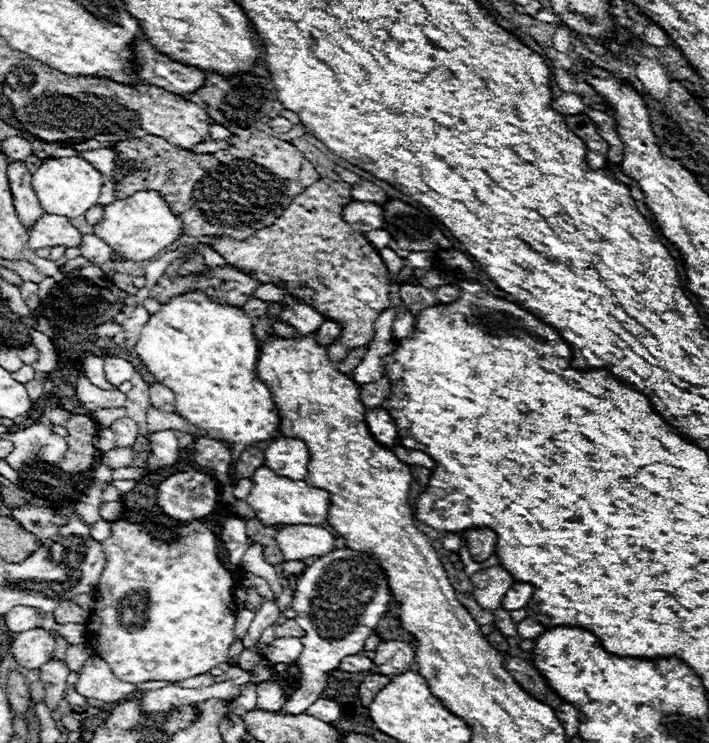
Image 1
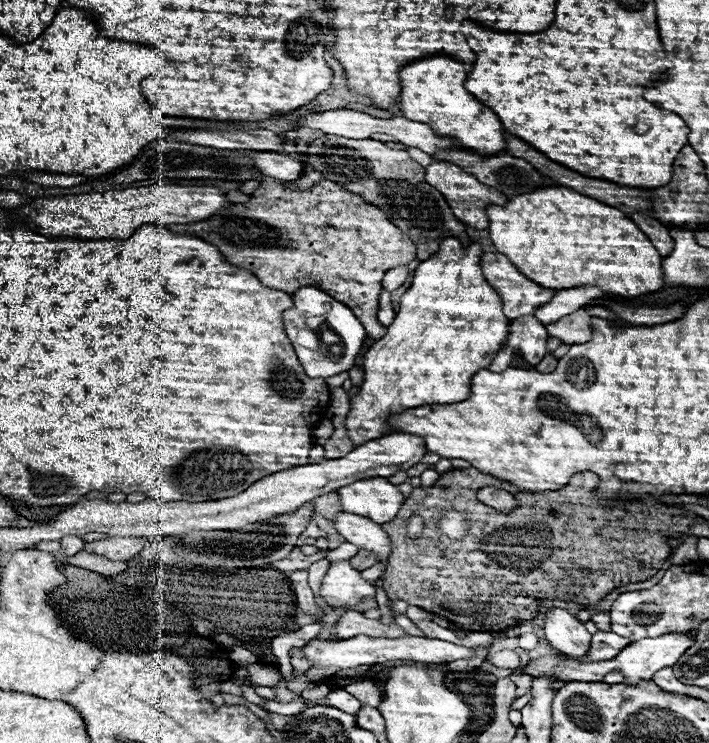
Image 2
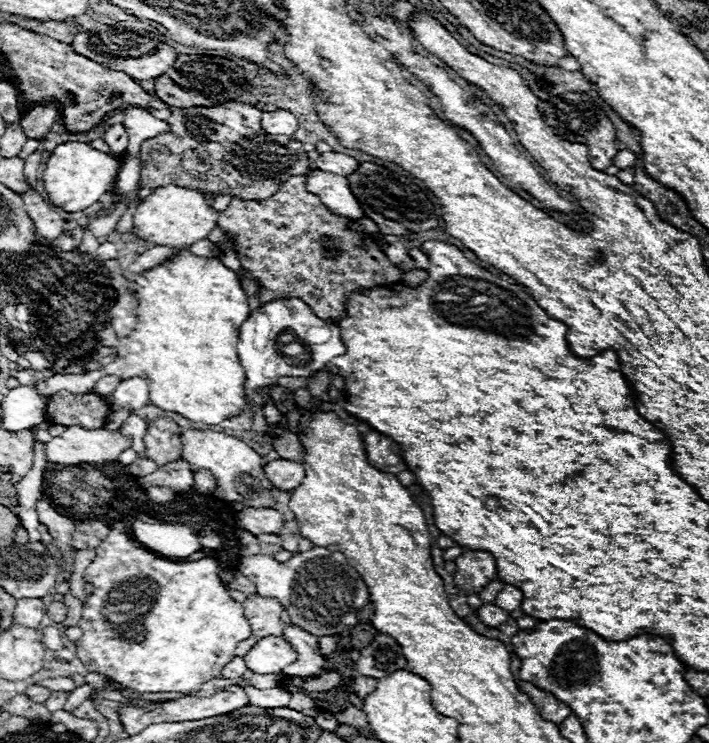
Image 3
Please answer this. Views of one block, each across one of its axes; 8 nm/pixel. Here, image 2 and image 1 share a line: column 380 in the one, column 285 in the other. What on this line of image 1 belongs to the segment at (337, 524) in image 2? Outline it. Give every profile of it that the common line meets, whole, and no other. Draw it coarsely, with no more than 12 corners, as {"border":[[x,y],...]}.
{"border":[[284,526],[276,542],[284,560],[320,558],[334,550],[322,526]]}

